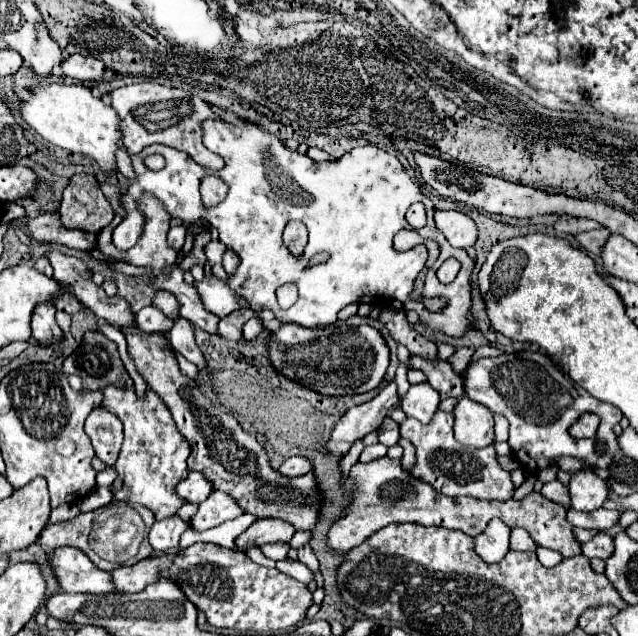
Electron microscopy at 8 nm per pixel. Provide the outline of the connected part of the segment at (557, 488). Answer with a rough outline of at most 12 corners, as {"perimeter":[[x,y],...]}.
{"perimeter":[[559,480],[545,484],[541,494],[571,508],[569,492]]}

